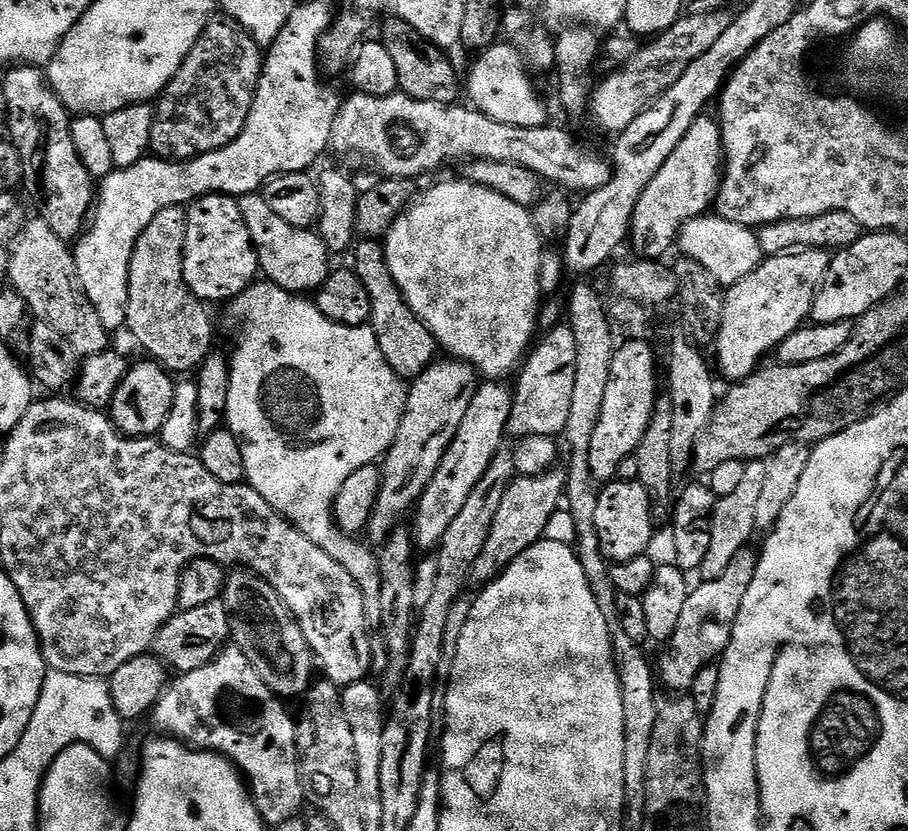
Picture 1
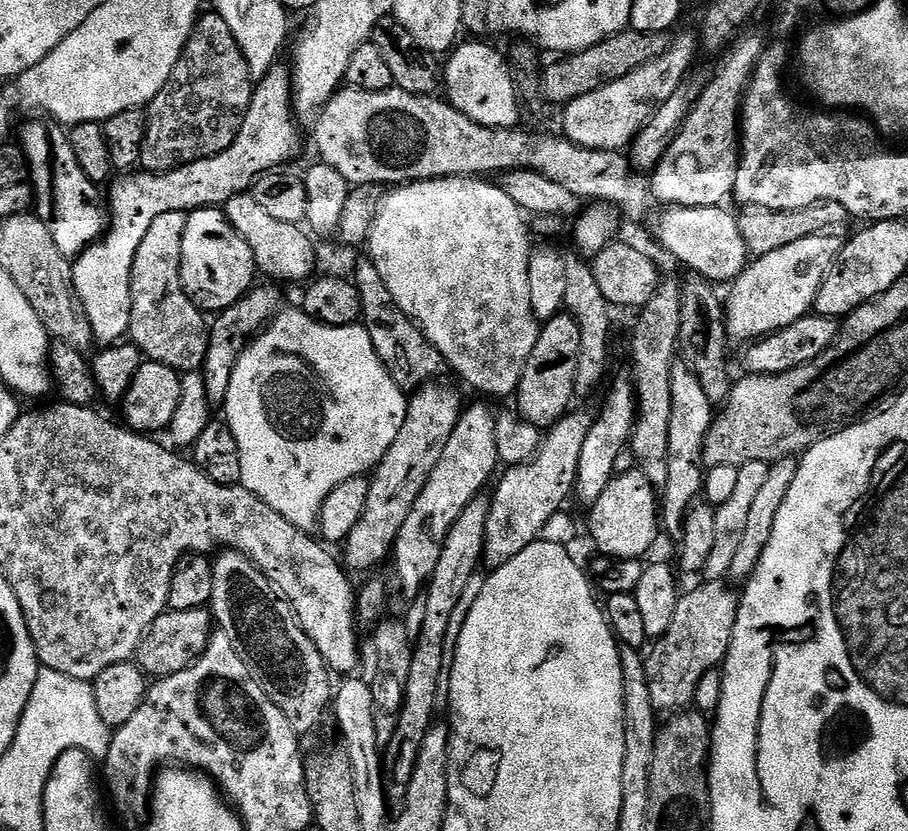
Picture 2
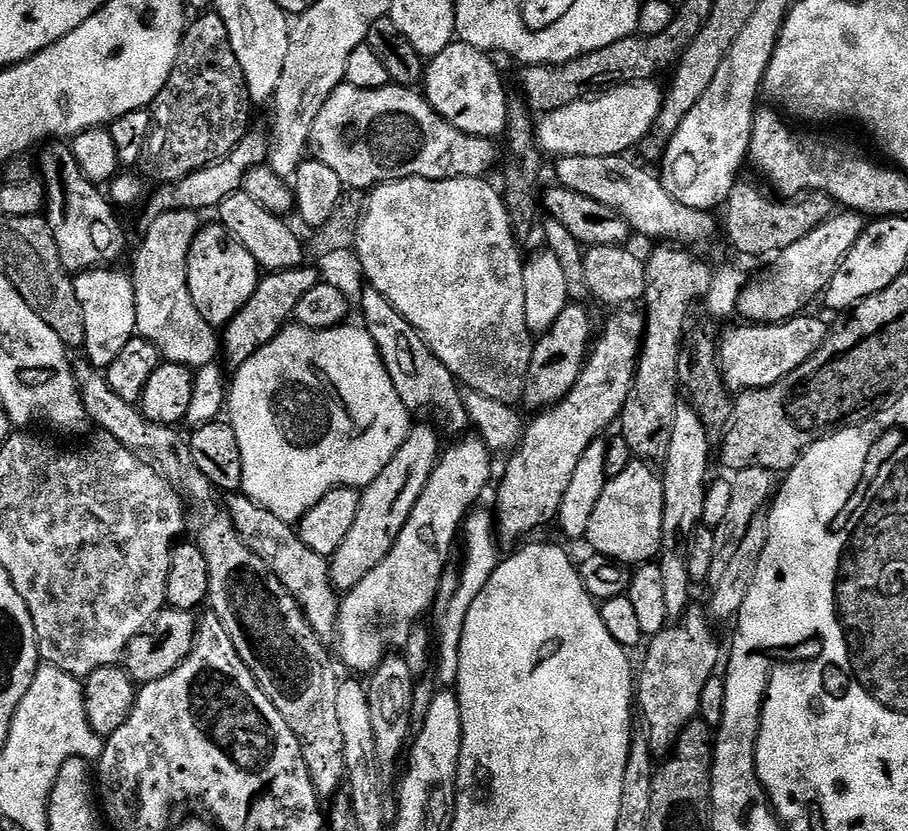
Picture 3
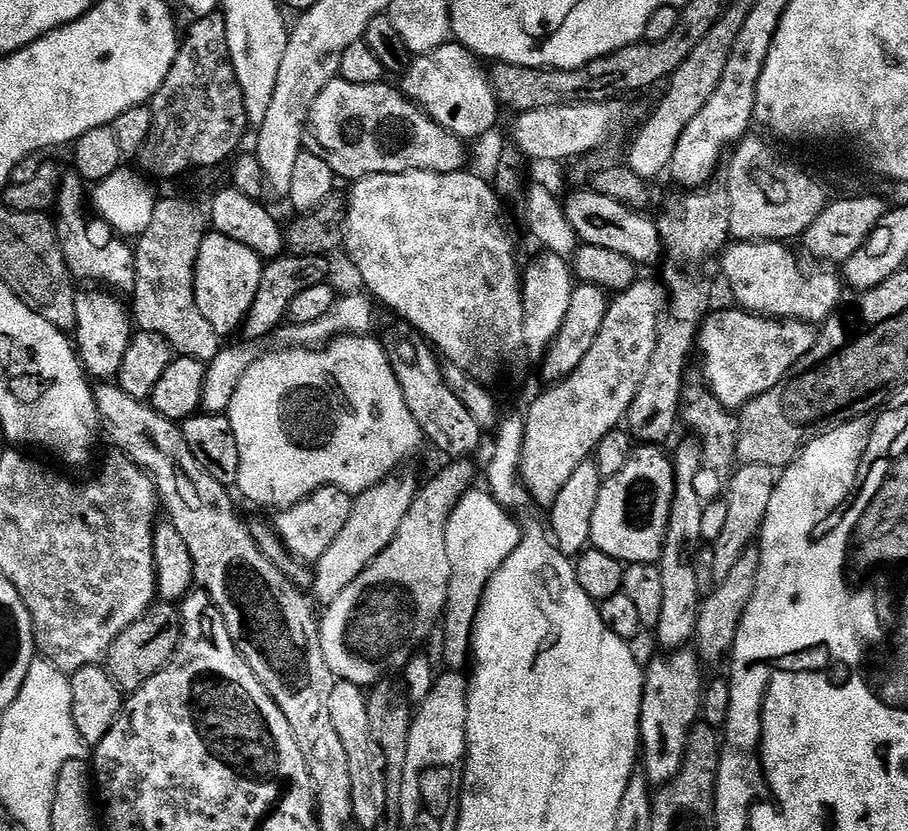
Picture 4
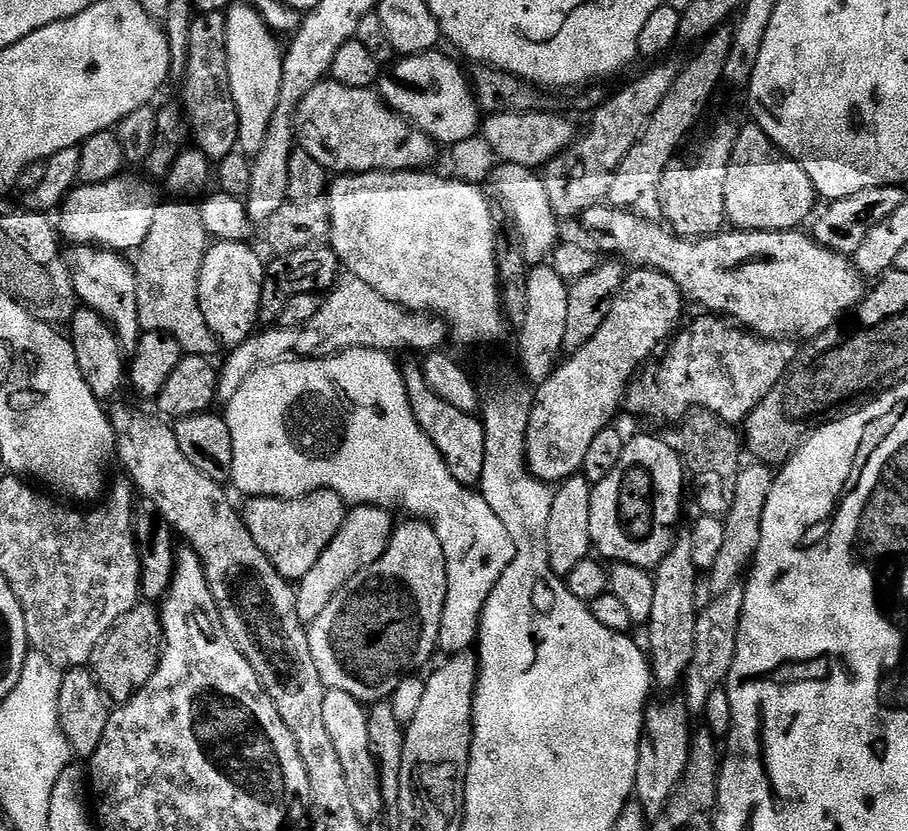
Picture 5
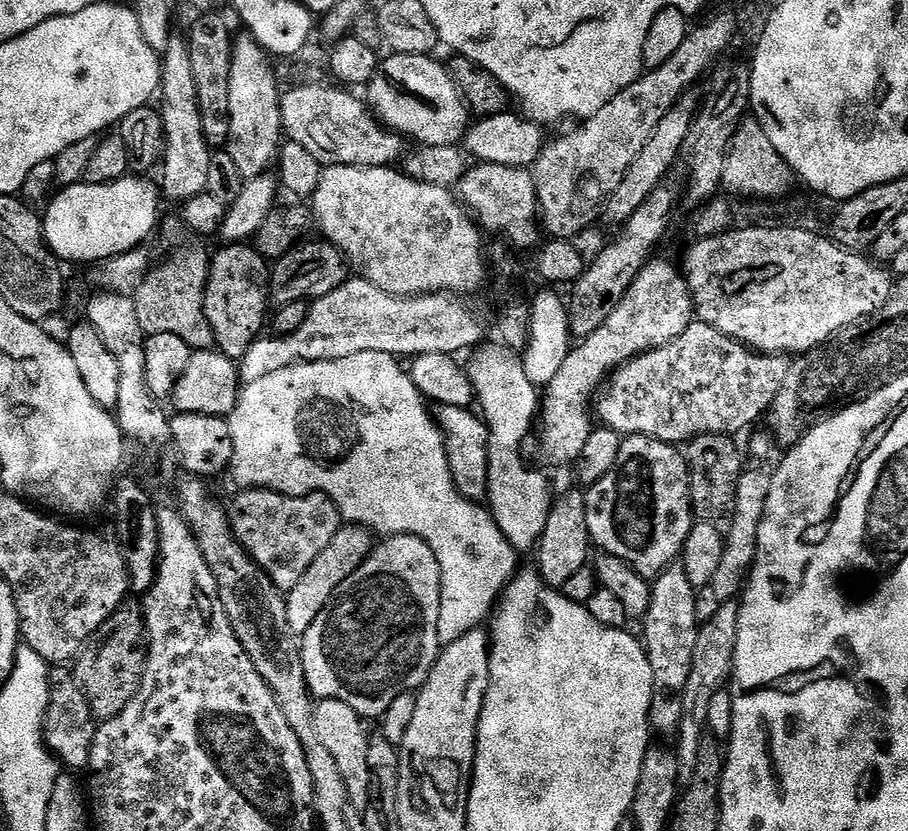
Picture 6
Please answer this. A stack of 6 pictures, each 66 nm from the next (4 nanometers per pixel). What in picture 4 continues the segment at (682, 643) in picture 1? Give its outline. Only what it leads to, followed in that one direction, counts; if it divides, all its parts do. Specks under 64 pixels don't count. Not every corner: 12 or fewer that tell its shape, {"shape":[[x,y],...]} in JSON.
{"shape":[[691,647],[646,664],[638,760],[652,786],[680,773],[701,719]]}

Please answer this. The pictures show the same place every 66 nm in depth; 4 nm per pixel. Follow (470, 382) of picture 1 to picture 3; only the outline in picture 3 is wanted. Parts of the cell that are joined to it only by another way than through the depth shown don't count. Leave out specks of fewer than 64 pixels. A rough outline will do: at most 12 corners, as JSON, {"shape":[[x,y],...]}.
{"shape":[[409,427],[330,557],[343,594],[390,554],[442,451]]}

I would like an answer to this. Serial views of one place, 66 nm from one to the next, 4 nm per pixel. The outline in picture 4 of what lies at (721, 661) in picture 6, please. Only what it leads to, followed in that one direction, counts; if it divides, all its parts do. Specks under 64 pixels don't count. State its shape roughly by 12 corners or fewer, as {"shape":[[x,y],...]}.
{"shape":[[747,548],[703,597],[694,651],[716,664],[736,645],[758,586],[760,550]]}

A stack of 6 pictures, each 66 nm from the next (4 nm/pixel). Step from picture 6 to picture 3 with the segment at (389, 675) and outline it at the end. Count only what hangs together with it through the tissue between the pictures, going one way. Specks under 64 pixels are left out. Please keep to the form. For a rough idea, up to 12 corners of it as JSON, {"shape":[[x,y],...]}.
{"shape":[[479,435],[441,451],[390,554],[343,593],[339,663],[370,674],[435,603],[492,480]]}

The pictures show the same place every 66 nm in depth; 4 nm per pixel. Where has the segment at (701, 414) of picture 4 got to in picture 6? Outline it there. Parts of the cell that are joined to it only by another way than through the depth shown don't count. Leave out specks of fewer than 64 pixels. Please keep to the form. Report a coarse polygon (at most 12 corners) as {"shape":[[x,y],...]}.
{"shape":[[733,437],[687,441],[688,491],[703,521],[732,515],[746,468]]}

